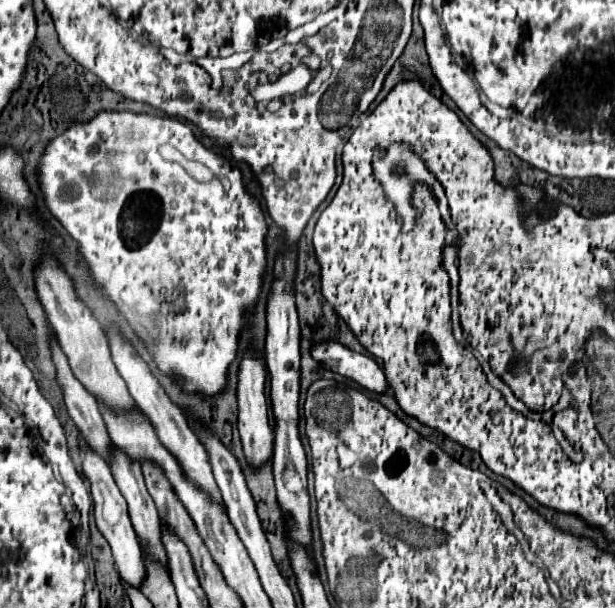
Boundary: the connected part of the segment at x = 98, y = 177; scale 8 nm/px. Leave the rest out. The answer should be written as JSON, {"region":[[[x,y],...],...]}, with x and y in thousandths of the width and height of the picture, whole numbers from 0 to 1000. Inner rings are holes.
{"region":[[[161,184],[145,204],[115,207],[102,224],[93,224],[89,230],[83,230],[83,237],[73,247],[63,280],[67,280],[67,313],[73,319],[73,336],[83,345],[83,352],[102,368],[102,375],[115,385],[115,391],[125,395],[128,414],[151,451],[151,464],[167,474],[174,490],[184,493],[195,515],[207,516],[218,543],[226,539],[237,546],[242,536],[255,539],[262,576],[252,579],[252,595],[259,599],[259,609],[268,615],[291,618],[304,645],[327,645],[333,651],[350,651],[356,641],[363,641],[369,605],[382,592],[385,549],[395,536],[395,510],[408,507],[418,497],[418,487],[424,477],[424,454],[431,447],[434,368],[428,362],[421,332],[398,316],[392,303],[392,283],[363,257],[337,247],[311,220],[311,214],[291,197],[272,194],[272,191],[242,191],[242,188],[213,188],[213,184]],[[291,484],[298,487],[301,497],[298,503],[281,507],[278,497]]]}

